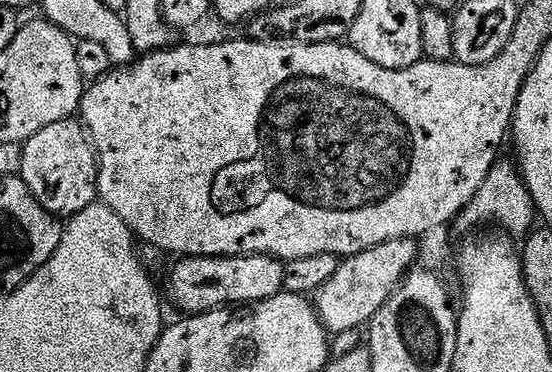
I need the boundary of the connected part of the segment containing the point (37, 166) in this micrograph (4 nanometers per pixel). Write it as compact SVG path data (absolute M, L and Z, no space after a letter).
M69 120L44 128L29 142L23 143L23 150L18 176L49 214L75 216L97 201L100 181L98 159L91 137L79 121Z

